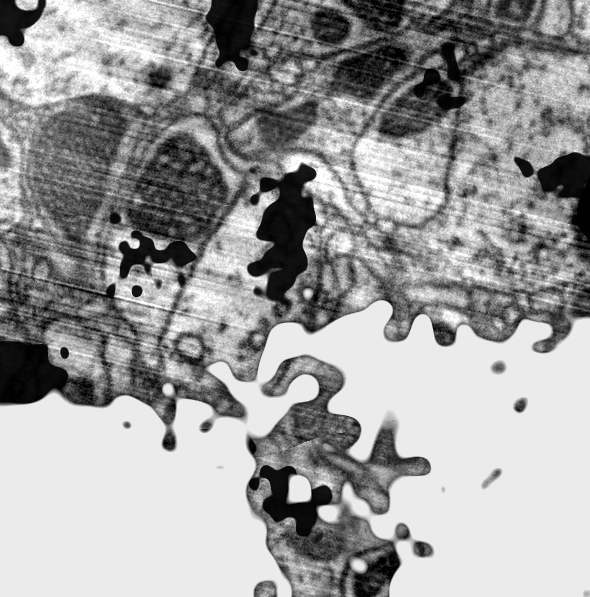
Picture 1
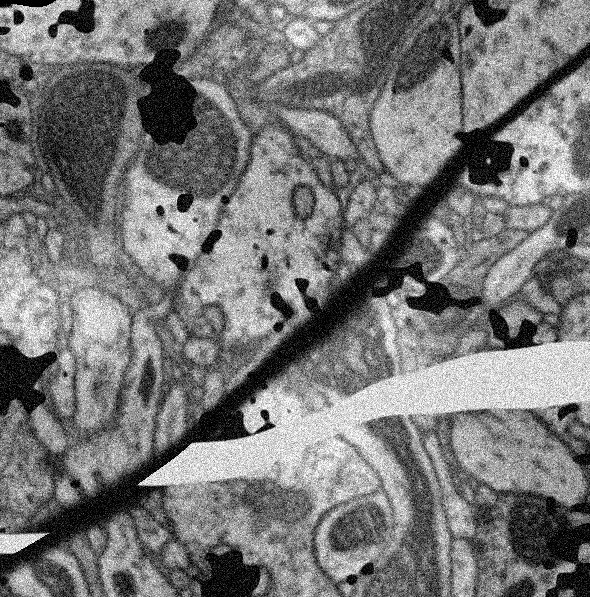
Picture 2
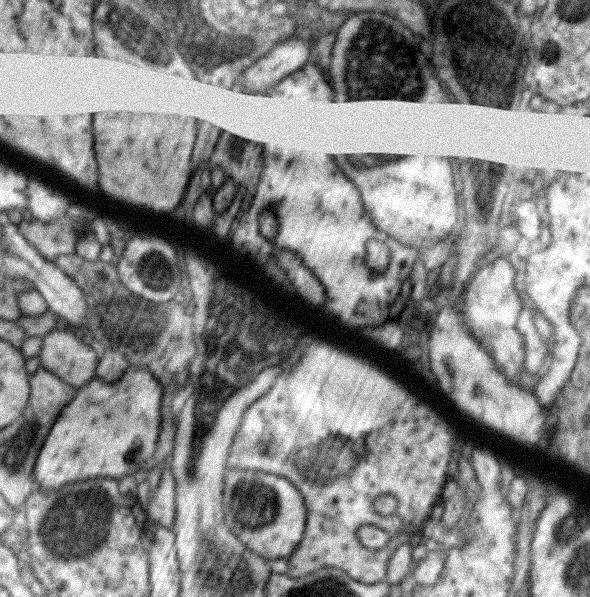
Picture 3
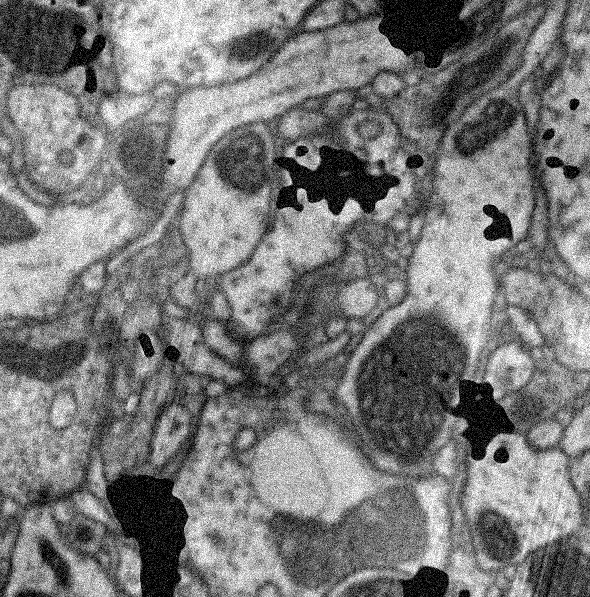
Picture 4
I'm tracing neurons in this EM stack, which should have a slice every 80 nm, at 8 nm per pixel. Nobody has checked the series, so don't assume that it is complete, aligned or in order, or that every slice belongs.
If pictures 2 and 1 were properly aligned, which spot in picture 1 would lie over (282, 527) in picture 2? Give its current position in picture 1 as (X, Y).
(314, 565)

